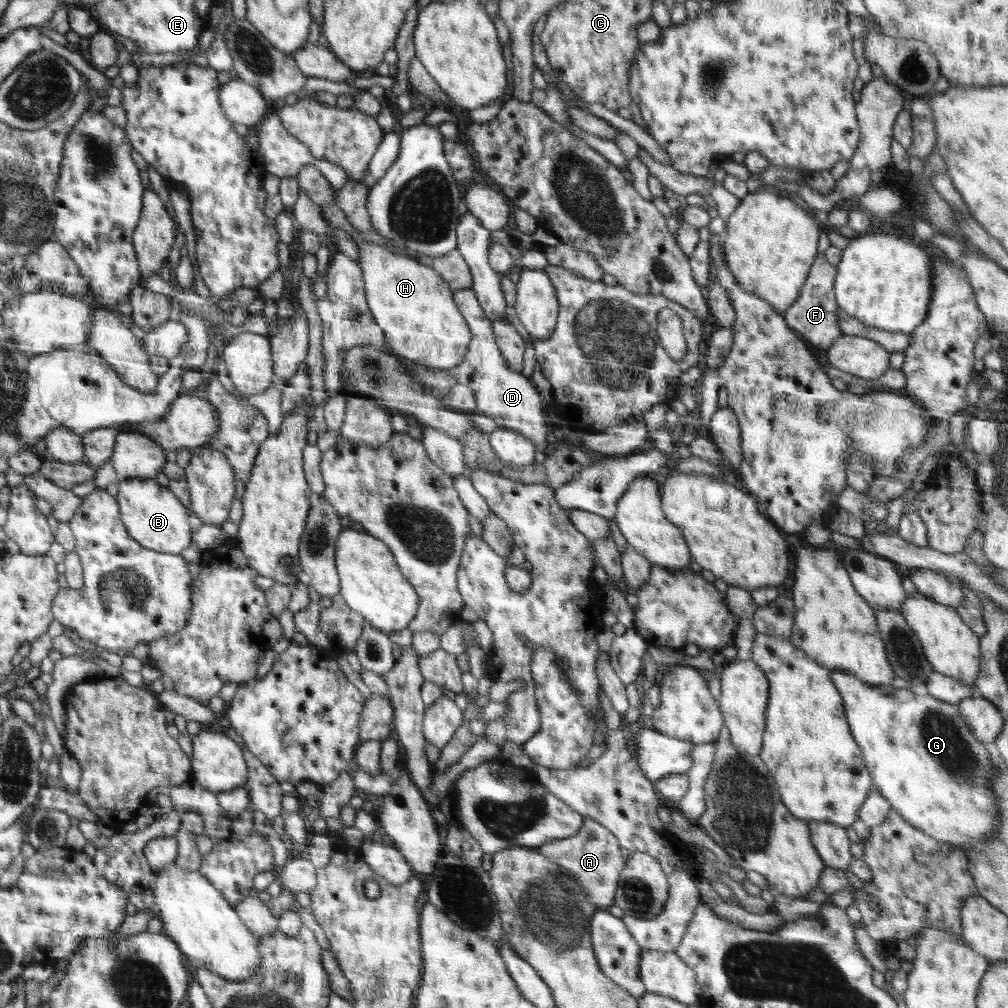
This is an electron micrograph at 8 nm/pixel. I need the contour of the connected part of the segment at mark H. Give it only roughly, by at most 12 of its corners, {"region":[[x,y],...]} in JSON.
{"region":[[366,241],[358,246],[367,305],[390,348],[457,367],[473,334],[440,273]]}

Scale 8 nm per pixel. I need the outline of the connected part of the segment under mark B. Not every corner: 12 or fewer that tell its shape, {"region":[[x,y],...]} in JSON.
{"region":[[120,479],[122,524],[134,540],[178,555],[190,512],[154,479]]}

